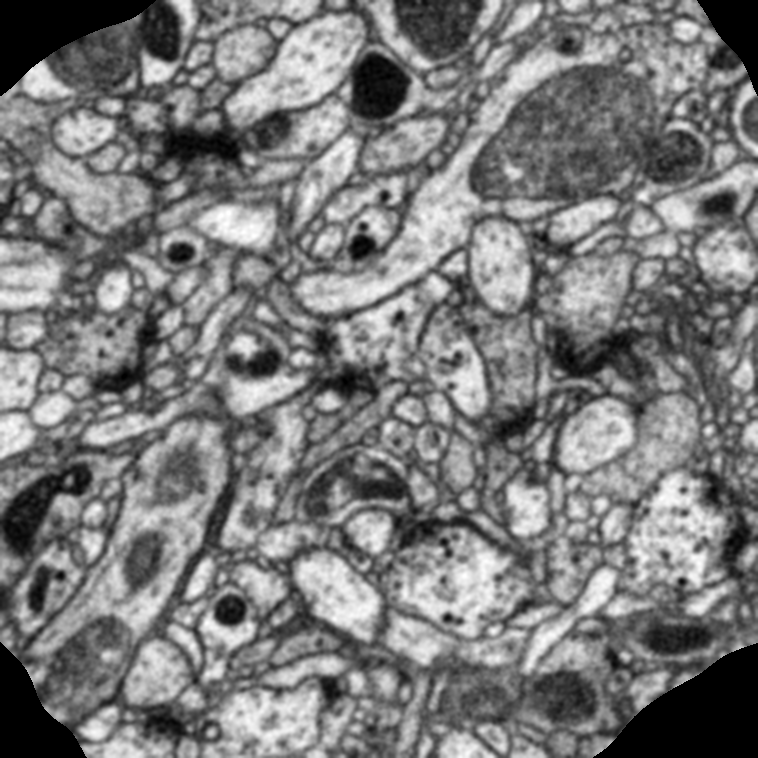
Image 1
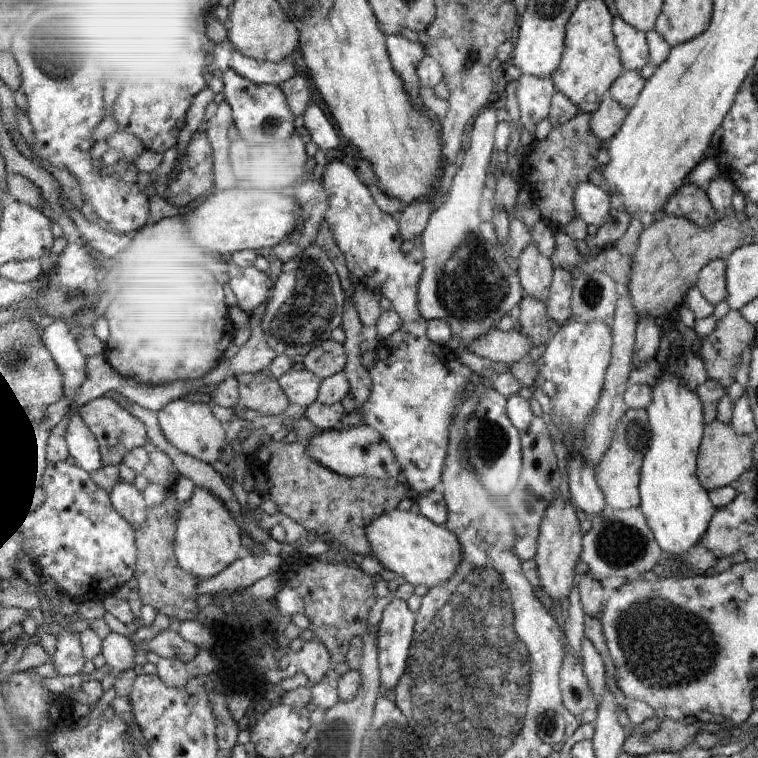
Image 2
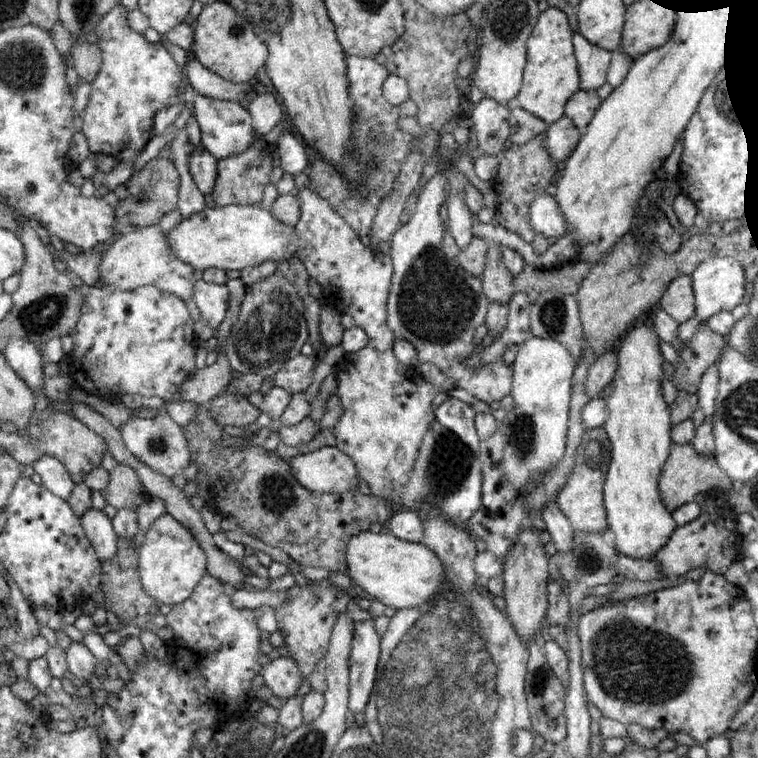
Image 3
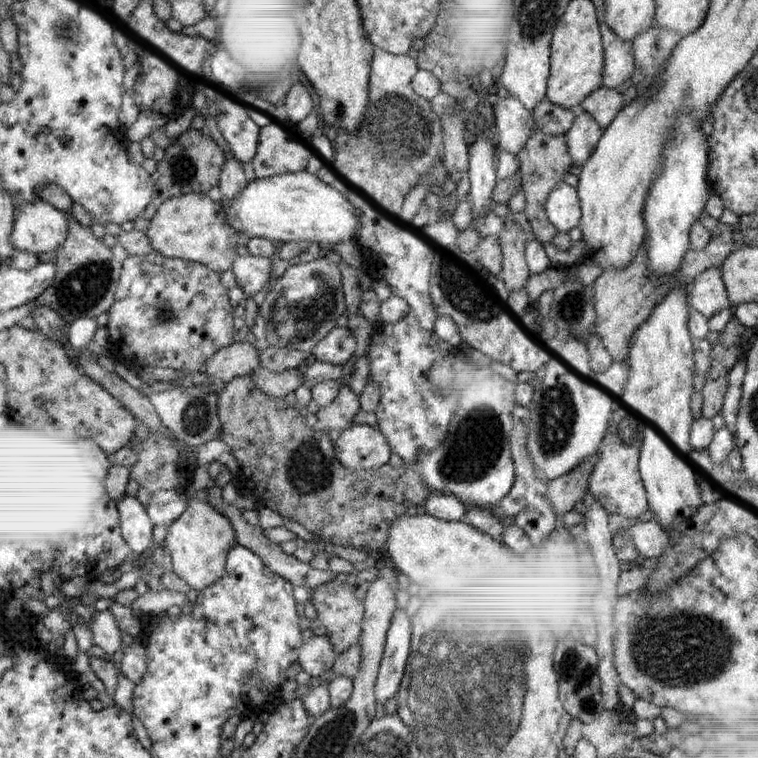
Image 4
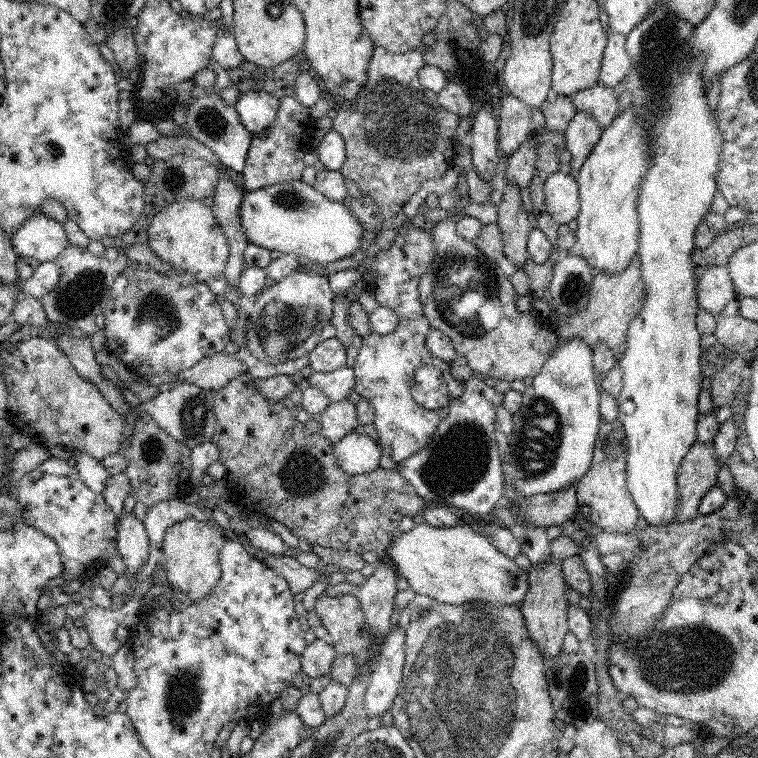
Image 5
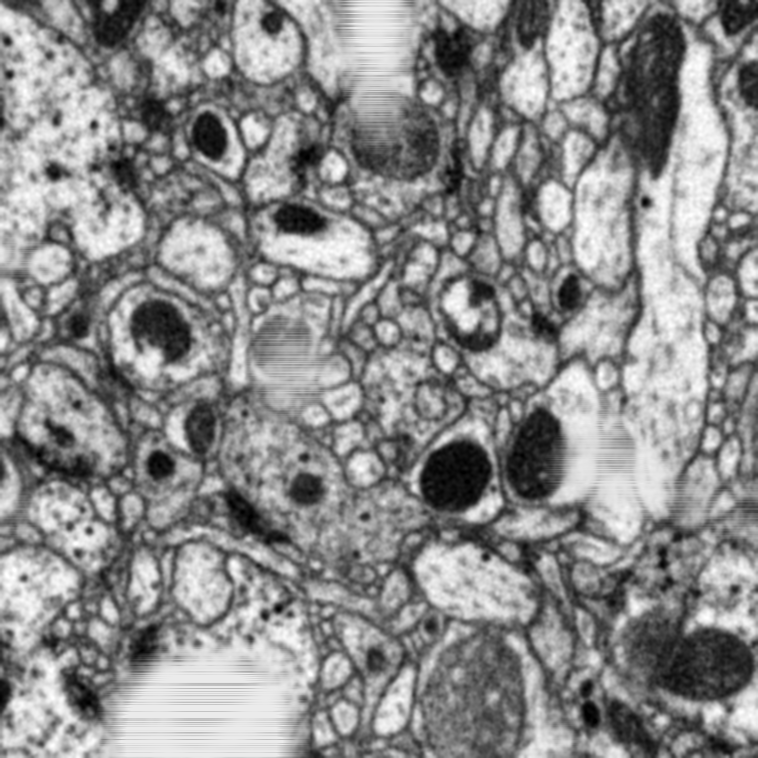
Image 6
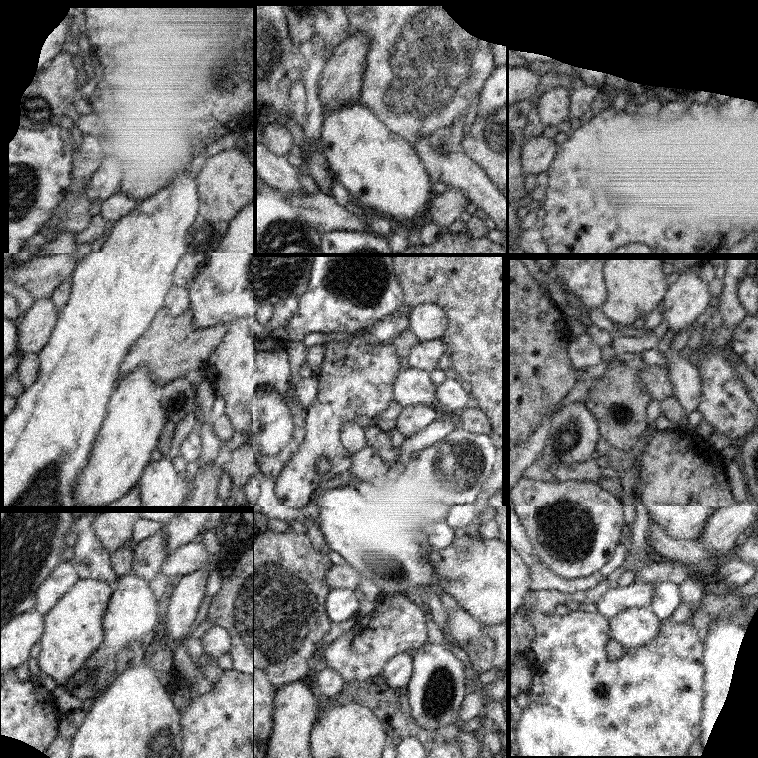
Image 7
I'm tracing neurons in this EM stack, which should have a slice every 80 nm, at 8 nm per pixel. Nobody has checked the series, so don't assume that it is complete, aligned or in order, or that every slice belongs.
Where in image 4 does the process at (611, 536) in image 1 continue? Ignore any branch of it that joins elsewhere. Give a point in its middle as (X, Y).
(137, 527)

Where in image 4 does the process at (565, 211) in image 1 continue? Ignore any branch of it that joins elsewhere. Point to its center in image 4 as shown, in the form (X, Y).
(396, 659)

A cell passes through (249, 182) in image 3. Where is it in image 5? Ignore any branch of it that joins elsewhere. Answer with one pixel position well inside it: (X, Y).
(278, 159)

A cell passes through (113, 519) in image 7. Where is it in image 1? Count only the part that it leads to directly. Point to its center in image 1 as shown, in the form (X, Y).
(25, 328)

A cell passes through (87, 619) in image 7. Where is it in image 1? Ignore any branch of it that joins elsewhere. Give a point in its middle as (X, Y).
(1, 377)

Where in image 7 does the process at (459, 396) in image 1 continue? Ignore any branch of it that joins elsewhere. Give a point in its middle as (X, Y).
(426, 321)

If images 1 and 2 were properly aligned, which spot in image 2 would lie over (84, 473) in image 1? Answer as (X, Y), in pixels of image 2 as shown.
(467, 82)

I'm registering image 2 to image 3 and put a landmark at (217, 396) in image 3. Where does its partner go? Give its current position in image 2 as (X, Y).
(249, 378)

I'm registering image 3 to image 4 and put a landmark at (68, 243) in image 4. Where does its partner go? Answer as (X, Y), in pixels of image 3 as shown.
(30, 270)

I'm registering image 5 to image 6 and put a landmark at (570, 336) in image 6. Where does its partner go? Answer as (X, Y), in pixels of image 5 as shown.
(565, 328)

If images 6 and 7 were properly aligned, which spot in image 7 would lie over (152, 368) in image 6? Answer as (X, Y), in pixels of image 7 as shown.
(588, 501)

